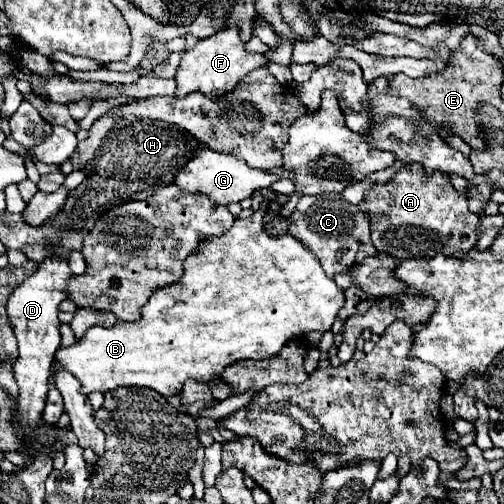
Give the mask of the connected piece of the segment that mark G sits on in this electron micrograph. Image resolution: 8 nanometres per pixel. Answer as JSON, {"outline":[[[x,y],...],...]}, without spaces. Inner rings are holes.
{"outline":[[[202,149],[196,153],[196,157],[186,163],[186,167],[182,167],[174,179],[174,183],[184,189],[184,191],[200,191],[204,195],[208,195],[214,203],[220,205],[228,205],[228,203],[238,203],[242,199],[248,199],[256,189],[264,189],[270,187],[272,183],[276,183],[280,177],[268,171],[260,171],[260,169],[252,169],[248,167],[240,157],[236,155],[222,155],[216,153],[212,149]]]}

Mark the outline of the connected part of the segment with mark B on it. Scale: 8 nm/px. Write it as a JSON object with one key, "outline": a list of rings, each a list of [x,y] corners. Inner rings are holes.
{"outline":[[[264,199],[260,209],[256,213],[252,213],[248,219],[236,219],[232,229],[228,229],[224,235],[220,237],[212,237],[212,239],[206,239],[202,241],[200,249],[196,255],[190,255],[186,261],[184,261],[184,275],[182,279],[172,285],[172,287],[164,287],[164,289],[158,289],[150,299],[148,303],[142,307],[142,319],[140,321],[134,321],[134,323],[116,323],[112,329],[104,329],[104,327],[90,327],[86,331],[86,335],[76,341],[76,345],[72,347],[60,347],[56,357],[54,357],[54,363],[56,367],[64,367],[66,371],[70,371],[74,377],[80,379],[82,383],[82,391],[88,395],[92,391],[100,391],[100,393],[106,393],[106,391],[112,391],[116,387],[150,387],[162,395],[178,395],[178,391],[182,389],[184,381],[186,379],[196,379],[196,381],[202,381],[202,383],[208,383],[216,377],[222,375],[222,371],[230,365],[230,363],[236,363],[240,359],[270,359],[272,355],[276,355],[286,341],[294,339],[294,337],[302,337],[302,335],[308,335],[310,331],[318,331],[318,333],[326,333],[332,329],[340,309],[344,307],[344,289],[340,289],[334,279],[330,279],[328,275],[324,275],[324,269],[320,267],[320,261],[316,259],[316,255],[312,255],[312,251],[308,251],[308,247],[304,247],[304,243],[300,243],[300,239],[294,239],[292,235],[284,233],[284,235],[268,235],[268,231],[264,229],[264,223],[262,223],[262,217],[268,213],[268,201]]]}

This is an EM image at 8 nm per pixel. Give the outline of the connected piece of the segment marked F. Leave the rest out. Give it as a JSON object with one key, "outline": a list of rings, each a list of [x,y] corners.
{"outline":[[[230,25],[220,29],[218,33],[200,39],[194,49],[184,51],[182,59],[180,59],[180,67],[176,73],[176,83],[178,83],[178,93],[176,97],[184,97],[192,91],[202,91],[204,95],[224,95],[230,93],[246,73],[266,65],[268,59],[262,53],[250,53],[246,51],[246,43],[240,37],[240,27],[238,25]]]}

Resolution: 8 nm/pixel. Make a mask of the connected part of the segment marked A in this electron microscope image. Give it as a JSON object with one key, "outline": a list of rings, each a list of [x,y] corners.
{"outline":[[[418,163],[404,165],[394,179],[372,185],[364,197],[370,215],[372,245],[396,259],[420,259],[436,253],[462,257],[478,241],[480,215],[468,209],[468,193],[458,193],[446,175],[428,175]]]}

